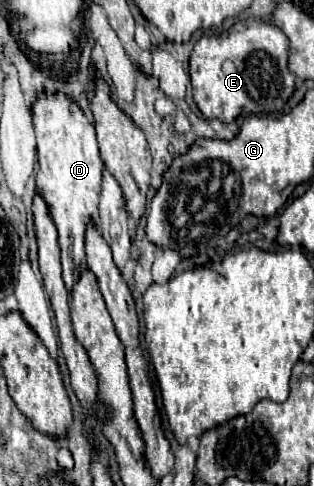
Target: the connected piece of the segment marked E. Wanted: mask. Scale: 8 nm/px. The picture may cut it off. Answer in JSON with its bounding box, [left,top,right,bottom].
[190,20,296,122]

